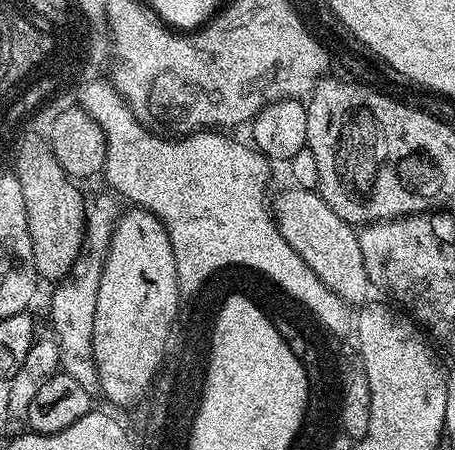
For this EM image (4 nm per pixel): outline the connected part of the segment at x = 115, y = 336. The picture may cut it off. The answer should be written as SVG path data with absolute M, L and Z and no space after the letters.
M128 208L116 219L112 239L108 245L108 256L104 260L104 271L98 284L98 296L94 299L94 360L100 377L101 395L105 395L116 406L135 407L140 390L148 386L156 362L160 362L160 351L177 325L180 314L180 281L174 264L174 248L163 224L148 210Z

